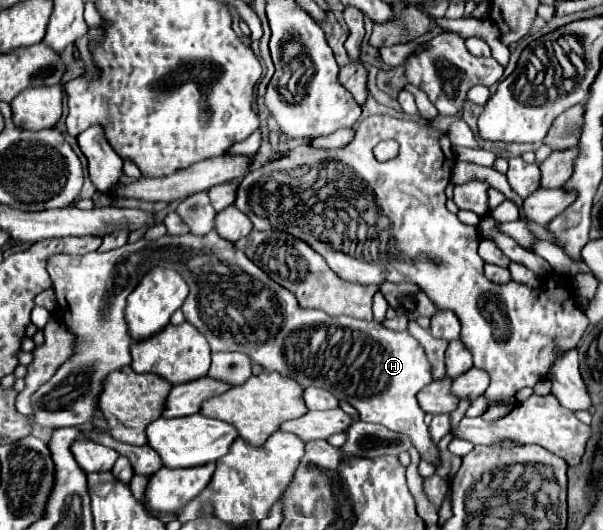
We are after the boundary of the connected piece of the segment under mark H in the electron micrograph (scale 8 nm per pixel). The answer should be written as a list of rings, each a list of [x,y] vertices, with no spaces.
[[[212,231],[212,233],[204,235],[204,237],[198,237],[198,235],[188,233],[188,235],[178,235],[178,237],[174,237],[174,235],[164,235],[164,237],[156,239],[156,241],[140,239],[140,241],[136,241],[136,243],[126,243],[124,247],[114,249],[114,251],[108,251],[108,253],[92,251],[92,253],[86,253],[86,255],[54,255],[54,257],[50,259],[50,263],[48,263],[48,273],[50,273],[50,277],[52,277],[52,281],[54,281],[54,289],[56,289],[56,295],[58,295],[58,305],[60,305],[60,309],[62,309],[62,319],[64,319],[64,325],[76,335],[76,343],[74,343],[74,353],[72,353],[72,357],[70,357],[66,363],[62,363],[62,365],[58,367],[58,371],[52,375],[52,379],[50,379],[48,383],[44,383],[44,385],[34,393],[34,397],[32,397],[32,407],[34,407],[32,423],[34,423],[34,425],[42,425],[42,427],[56,429],[56,427],[64,427],[64,425],[84,425],[84,423],[92,423],[92,427],[102,429],[102,431],[108,433],[108,421],[106,421],[106,417],[102,415],[102,411],[100,411],[100,407],[98,407],[98,397],[100,397],[100,393],[102,393],[102,389],[104,389],[104,381],[106,381],[106,377],[108,377],[112,371],[122,369],[124,365],[130,363],[130,345],[132,345],[132,339],[128,337],[130,333],[128,333],[128,329],[126,329],[126,319],[124,319],[126,299],[128,299],[128,295],[134,291],[134,287],[138,285],[138,281],[148,273],[148,269],[152,269],[152,265],[154,265],[154,267],[172,267],[172,269],[176,269],[176,271],[184,277],[184,281],[186,281],[188,287],[190,287],[190,295],[188,295],[186,303],[182,305],[182,311],[184,311],[184,315],[186,315],[186,321],[192,323],[192,325],[206,337],[206,341],[210,343],[210,349],[212,349],[212,351],[240,351],[240,353],[246,353],[254,363],[262,365],[266,371],[278,371],[280,375],[286,375],[286,377],[296,379],[304,389],[306,389],[308,385],[316,385],[316,387],[324,387],[324,389],[328,389],[338,401],[348,401],[348,403],[358,411],[358,415],[360,415],[362,421],[368,421],[368,423],[380,423],[380,425],[386,425],[386,427],[392,429],[392,431],[406,433],[406,435],[412,439],[412,445],[420,451],[422,459],[426,459],[426,461],[430,461],[434,467],[438,467],[438,449],[436,449],[436,445],[430,441],[428,425],[424,423],[426,413],[420,409],[418,399],[416,399],[418,391],[420,391],[422,387],[426,387],[426,385],[432,381],[432,365],[430,365],[430,361],[428,361],[428,357],[426,357],[426,353],[424,353],[424,347],[422,347],[410,333],[396,333],[396,331],[390,331],[390,329],[386,329],[384,325],[380,325],[380,323],[376,323],[376,321],[360,321],[360,319],[352,319],[352,317],[330,317],[330,315],[326,315],[324,311],[302,309],[302,307],[296,303],[294,295],[292,295],[288,289],[284,289],[284,287],[280,287],[278,283],[274,283],[274,281],[272,281],[262,269],[258,269],[258,267],[256,267],[256,265],[254,265],[254,263],[252,263],[240,249],[236,249],[234,243],[222,239],[216,231]]]

